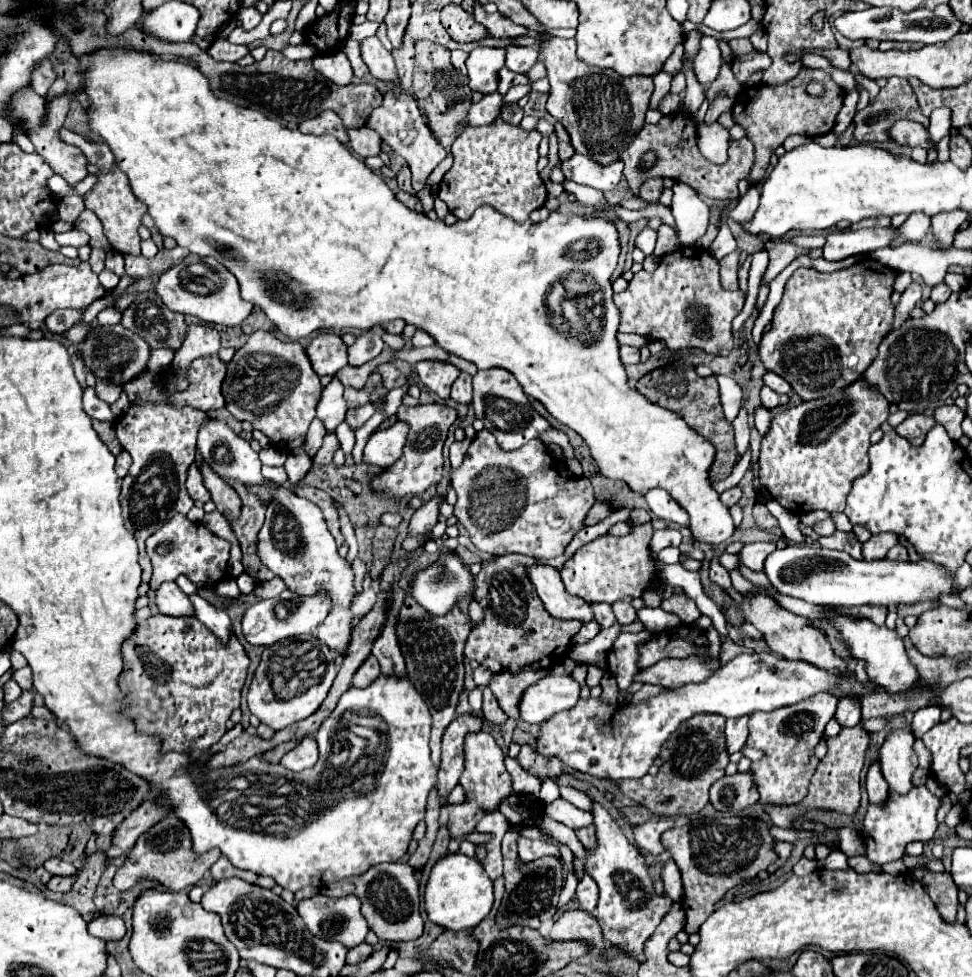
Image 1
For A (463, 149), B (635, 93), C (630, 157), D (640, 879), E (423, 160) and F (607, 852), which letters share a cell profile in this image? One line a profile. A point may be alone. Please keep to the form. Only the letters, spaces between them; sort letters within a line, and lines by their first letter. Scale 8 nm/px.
A
B
C
D F
E

